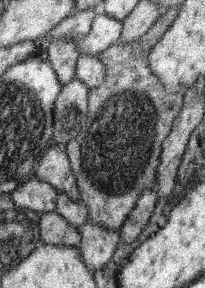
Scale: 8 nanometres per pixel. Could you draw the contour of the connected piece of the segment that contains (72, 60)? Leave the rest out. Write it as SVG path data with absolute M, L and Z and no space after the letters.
M63 38L53 40L49 47L45 48L44 54L55 66L63 87L76 77L77 65L81 57L78 42Z

